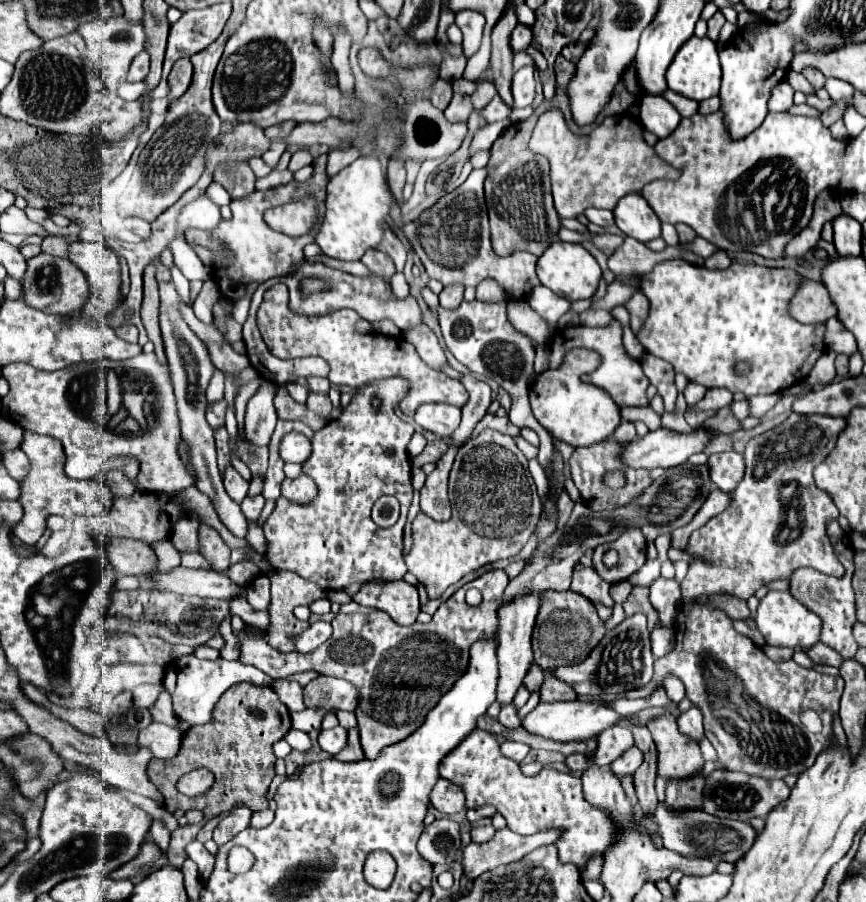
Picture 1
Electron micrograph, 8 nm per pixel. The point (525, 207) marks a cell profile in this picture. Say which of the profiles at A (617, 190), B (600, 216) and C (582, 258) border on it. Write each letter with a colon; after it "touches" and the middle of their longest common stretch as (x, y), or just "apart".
A: touches (552, 195)
B: apart
C: touches (548, 247)

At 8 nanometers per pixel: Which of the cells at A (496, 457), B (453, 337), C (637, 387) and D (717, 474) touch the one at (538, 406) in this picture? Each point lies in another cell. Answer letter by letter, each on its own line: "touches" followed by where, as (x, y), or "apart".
A: apart
B: touches (533, 414)
C: touches (601, 389)
D: apart

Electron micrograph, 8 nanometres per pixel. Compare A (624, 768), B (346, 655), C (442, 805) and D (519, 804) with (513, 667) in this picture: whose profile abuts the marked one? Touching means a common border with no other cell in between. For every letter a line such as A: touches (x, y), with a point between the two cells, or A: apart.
A: apart
B: touches (497, 620)
C: apart
D: apart

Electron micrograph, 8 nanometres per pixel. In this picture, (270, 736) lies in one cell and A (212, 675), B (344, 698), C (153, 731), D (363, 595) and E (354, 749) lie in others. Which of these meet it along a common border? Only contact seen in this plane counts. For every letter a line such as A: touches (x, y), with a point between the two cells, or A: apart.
A: touches (224, 694)
B: apart
C: touches (172, 757)
D: apart
E: apart

